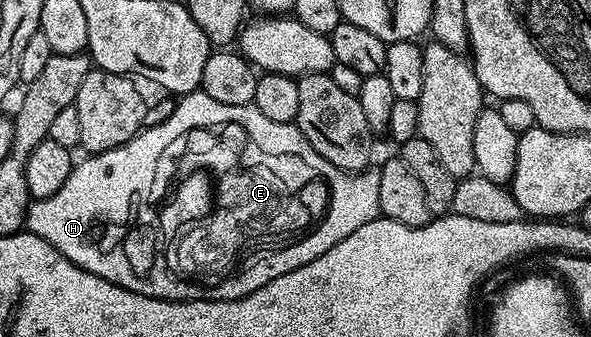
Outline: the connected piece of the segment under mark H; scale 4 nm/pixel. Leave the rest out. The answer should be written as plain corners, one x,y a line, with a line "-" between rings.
116,146
102,154
89,154
82,162
80,159
74,165
71,176
67,176
67,180
63,180
63,188
59,188
59,192
46,198
30,201
29,212
25,216
25,226
28,233
47,240
47,244
51,244
51,248
55,248
60,254
67,256
67,260
71,260
71,264
148,298
162,298
168,302
190,302
191,300
218,302
221,299
242,298
263,288
263,284
275,280
275,276
283,276
287,272
295,272
295,268
299,268
303,264
311,264
311,260
323,256
323,252
327,252
327,248
335,248
335,244
339,244
339,240
351,236
351,232
355,232
355,228
363,228
363,224
375,220
381,213
379,176
376,169
366,168
360,172
340,170
335,168
335,164
331,164
324,158
321,161
321,170
325,170
325,174
329,174
329,178
333,178
333,190
327,195
329,218
325,220
325,228
320,228
315,234
312,234
312,237
305,238
300,244
285,249
285,258
280,253
260,254
255,261
247,264
246,270
238,274
236,280
230,280
222,286
207,288
205,285
186,284
179,280
179,272
177,272
179,262
177,262
173,250
167,250
163,244
155,244
155,242
159,242
159,238
155,239
155,228
163,228
163,220
157,220
157,216
165,216
165,214
161,214
161,210
155,210
151,206
147,207
147,210
141,210
141,222
137,222
137,230
133,230
133,222
129,222
129,230
125,230
125,186
129,186
129,174
125,174
125,154
129,154
129,150

